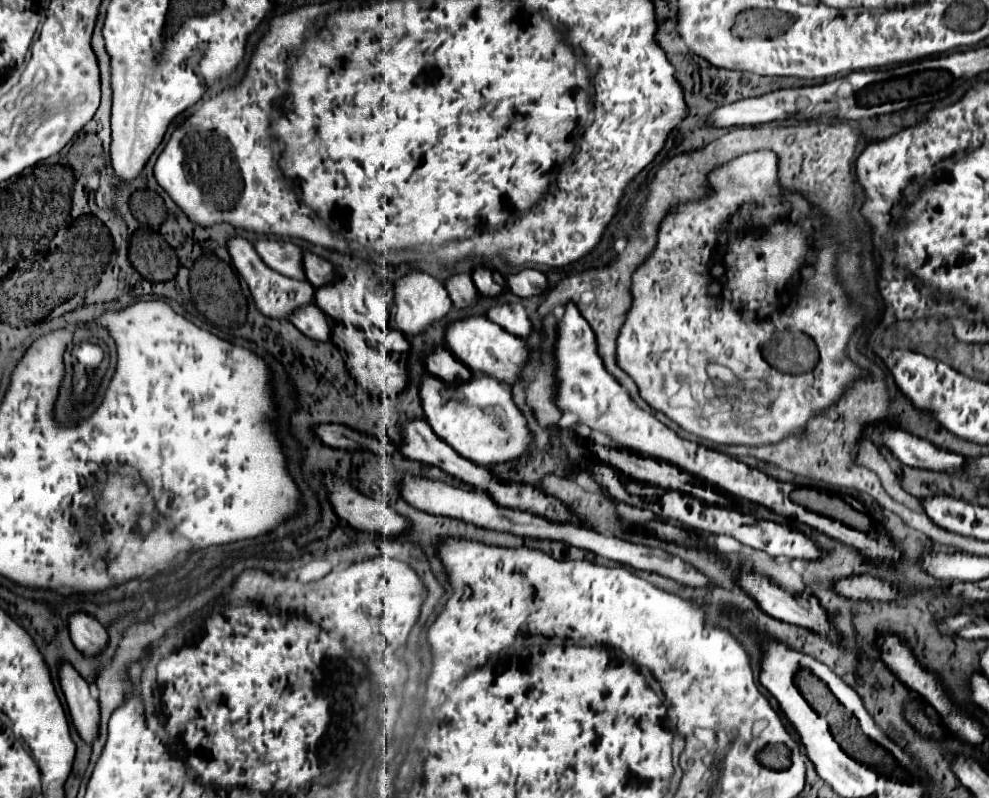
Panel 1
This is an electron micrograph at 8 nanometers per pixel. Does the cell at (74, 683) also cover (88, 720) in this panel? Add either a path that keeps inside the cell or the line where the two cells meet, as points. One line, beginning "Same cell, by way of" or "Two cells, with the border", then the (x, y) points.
Same cell, by way of (77, 713)

